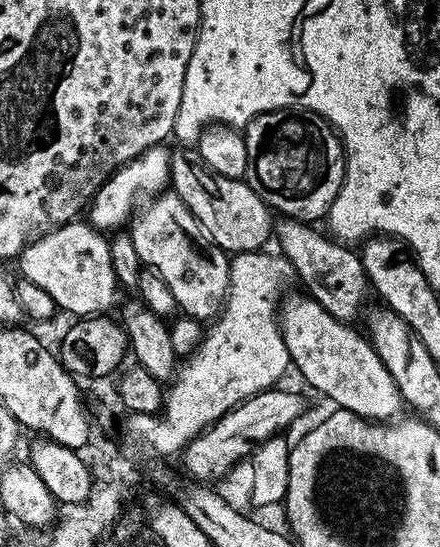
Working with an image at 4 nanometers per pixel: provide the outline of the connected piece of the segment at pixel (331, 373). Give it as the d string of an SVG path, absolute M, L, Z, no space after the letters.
M307 293L292 294L281 301L278 306L278 321L284 343L288 349L291 365L304 375L307 385L318 393L325 394L333 403L333 407L354 412L360 418L369 420L392 420L402 410L402 399L390 372L386 372L386 364L378 356L371 341L363 333L360 334L349 323L339 322L330 312L322 308Z

